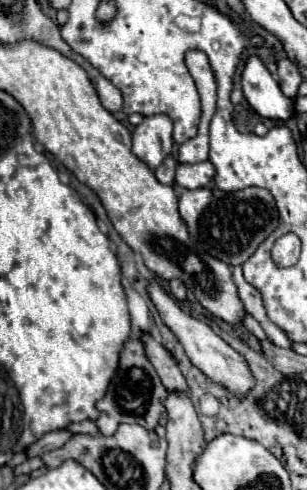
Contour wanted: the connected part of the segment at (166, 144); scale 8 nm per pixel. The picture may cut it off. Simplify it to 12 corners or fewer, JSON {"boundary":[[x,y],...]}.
{"boundary":[[167,115],[133,131],[133,155],[155,171],[173,149]]}

